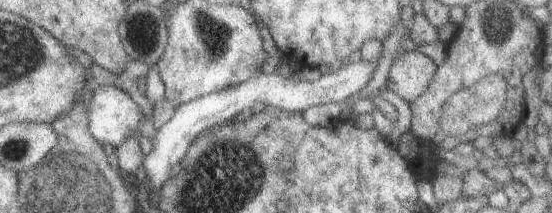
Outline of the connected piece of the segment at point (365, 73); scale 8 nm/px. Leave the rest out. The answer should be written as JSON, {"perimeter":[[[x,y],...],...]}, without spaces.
{"perimeter":[[[358,60],[354,63],[342,63],[327,74],[321,76],[315,81],[306,81],[297,76],[284,78],[278,74],[265,74],[260,72],[258,77],[246,79],[238,85],[232,85],[226,89],[191,99],[188,103],[178,105],[173,109],[172,117],[163,123],[158,129],[155,129],[154,138],[151,139],[151,149],[149,153],[143,156],[142,167],[148,178],[147,193],[160,189],[166,180],[173,174],[184,153],[188,149],[190,142],[204,130],[228,121],[240,111],[248,110],[254,103],[262,102],[265,106],[274,106],[279,110],[289,112],[303,112],[308,107],[326,104],[330,102],[346,101],[353,97],[362,87],[368,83],[372,73],[376,68],[377,61]]]}

